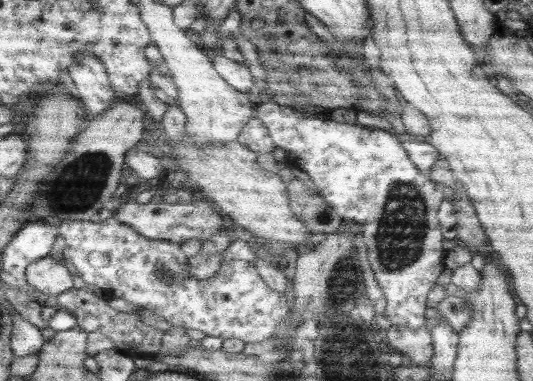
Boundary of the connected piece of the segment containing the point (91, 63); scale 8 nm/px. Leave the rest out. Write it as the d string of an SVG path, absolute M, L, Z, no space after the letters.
M87 51L75 55L73 65L69 65L69 77L75 83L77 98L83 104L88 121L111 107L116 100L105 66Z

